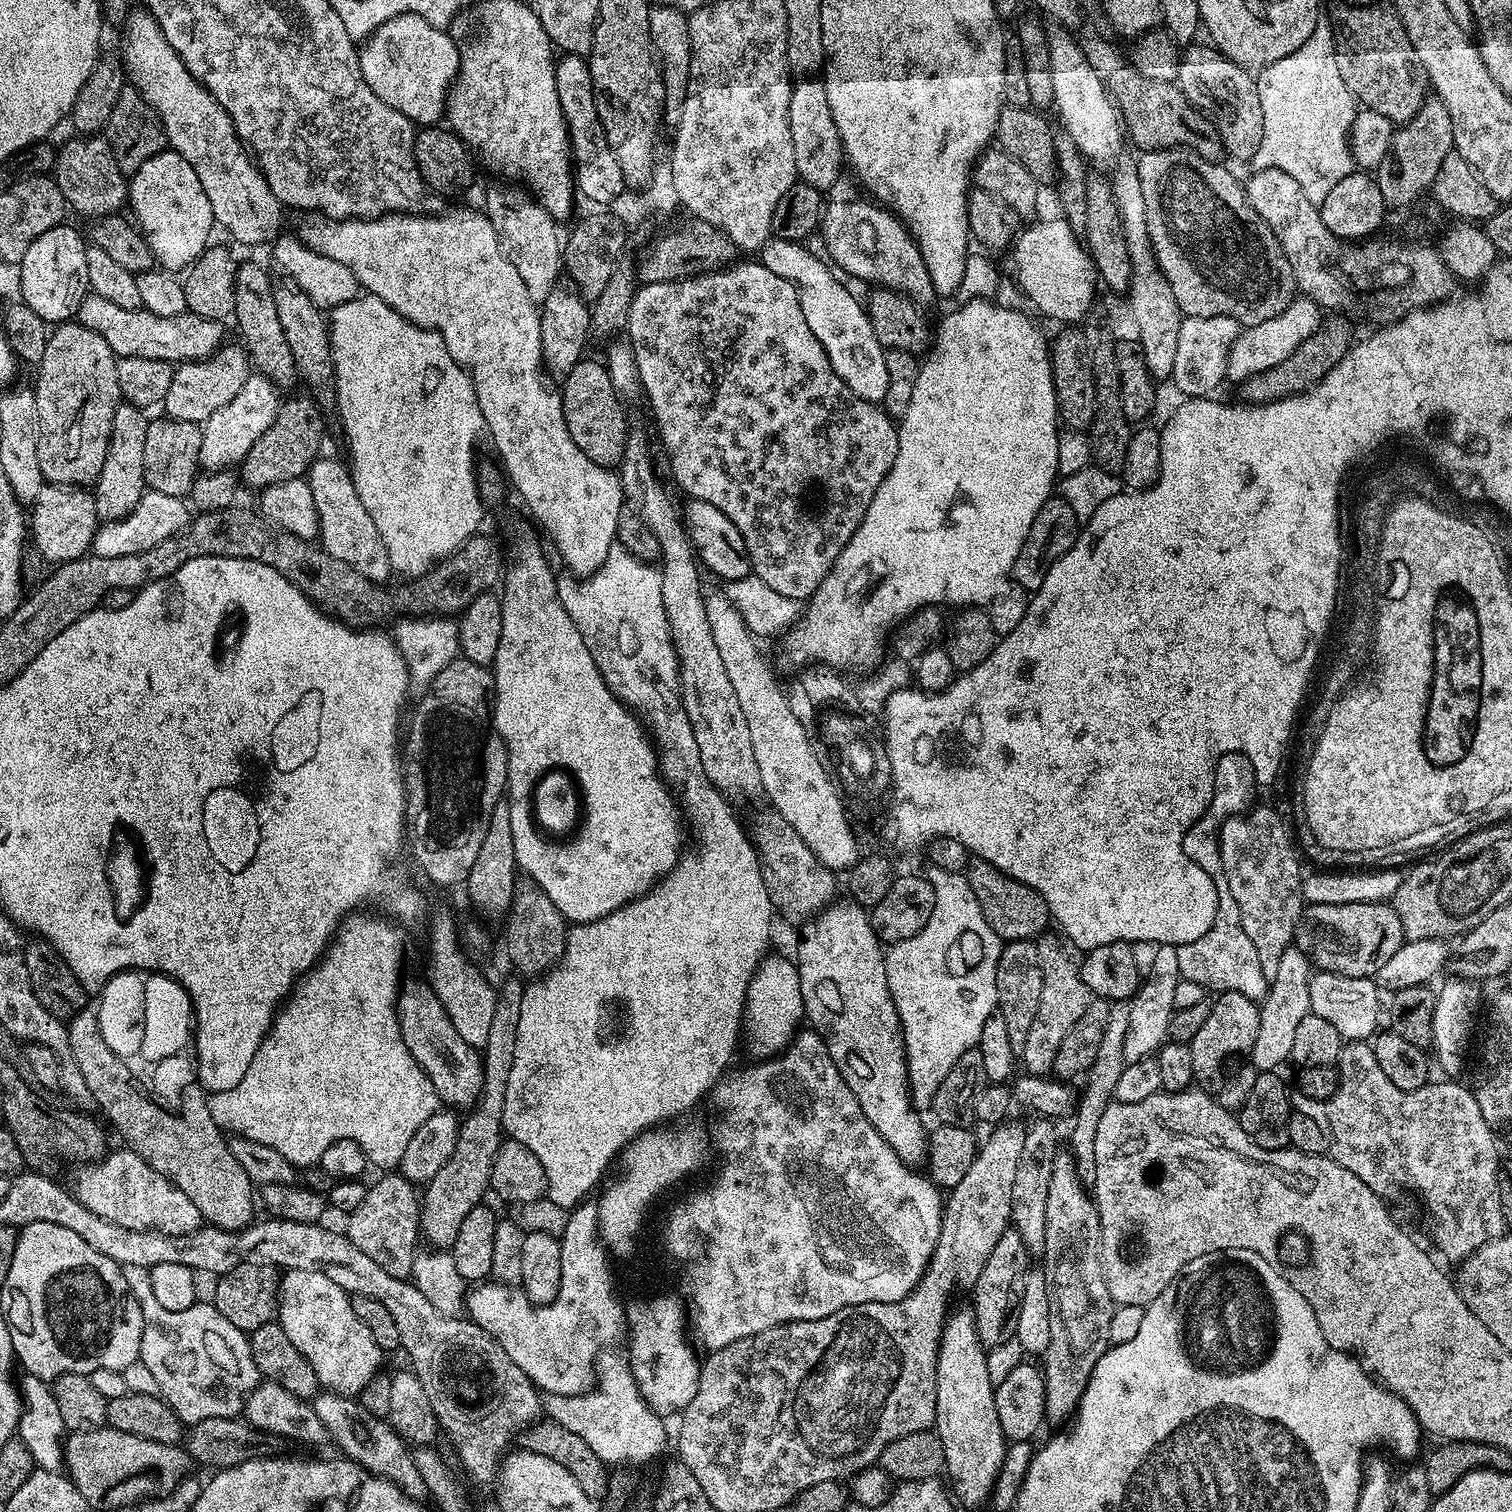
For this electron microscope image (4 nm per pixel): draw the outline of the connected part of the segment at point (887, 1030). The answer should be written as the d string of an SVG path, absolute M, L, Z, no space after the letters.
M855 902L833 903L820 915L803 925L804 941L796 948L794 963L800 975L804 1014L811 1031L817 1032L824 1040L826 1050L838 1066L838 1074L850 1086L862 1114L882 1134L882 1138L898 1154L898 1158L909 1166L925 1163L928 1154L929 1133L924 1132L920 1121L921 1113L912 1102L912 1089L908 1086L908 1061L904 1054L904 1027L900 1025L900 1015L894 1006L890 986L886 978L885 949L882 941L872 928L869 913Z

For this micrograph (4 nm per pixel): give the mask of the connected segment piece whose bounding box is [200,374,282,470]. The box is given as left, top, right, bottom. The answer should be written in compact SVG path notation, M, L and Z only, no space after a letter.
M249 374L242 390L234 394L233 400L226 402L226 406L214 410L214 414L210 414L210 418L203 421L201 465L208 470L229 469L231 466L239 465L250 446L254 446L254 442L258 442L258 438L262 438L266 430L270 430L270 422L274 422L281 403L281 393L271 380L259 374Z

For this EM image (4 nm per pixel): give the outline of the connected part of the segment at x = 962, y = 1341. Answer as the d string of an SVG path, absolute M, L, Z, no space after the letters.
M968 1306L953 1316L951 1313L940 1334L934 1431L942 1442L946 1476L952 1479L950 1488L955 1499L968 1508L980 1503L991 1493L994 1479L1003 1464L1006 1437L998 1422L996 1390L986 1371L986 1348L980 1342L976 1319Z

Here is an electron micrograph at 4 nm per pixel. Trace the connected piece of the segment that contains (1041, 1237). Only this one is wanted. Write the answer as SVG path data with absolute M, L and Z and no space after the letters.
M1048 1118L1035 1119L1036 1122L1025 1129L1026 1139L1022 1144L1021 1157L1014 1170L1011 1191L1011 1216L1014 1230L1026 1242L1029 1253L1043 1253L1046 1236L1046 1203L1050 1178L1053 1174L1054 1158L1059 1155L1056 1124Z

